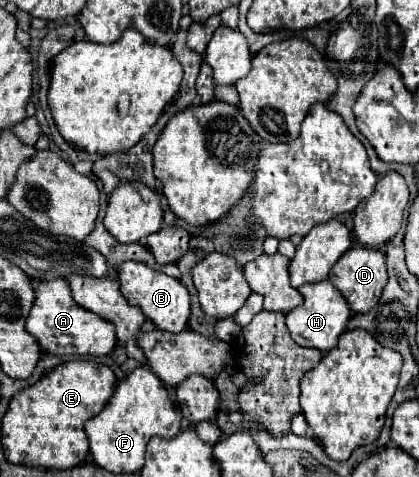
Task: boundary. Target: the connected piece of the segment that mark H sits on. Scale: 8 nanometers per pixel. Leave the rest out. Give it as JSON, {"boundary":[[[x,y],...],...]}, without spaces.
{"boundary":[[[329,280],[303,284],[299,292],[303,294],[305,302],[287,314],[287,328],[291,332],[291,338],[301,346],[311,346],[321,352],[333,350],[337,346],[337,338],[341,336],[341,332],[345,332],[345,326],[351,318],[351,308],[347,306],[347,300],[343,300],[343,294],[339,294],[339,290],[335,290]]]}

